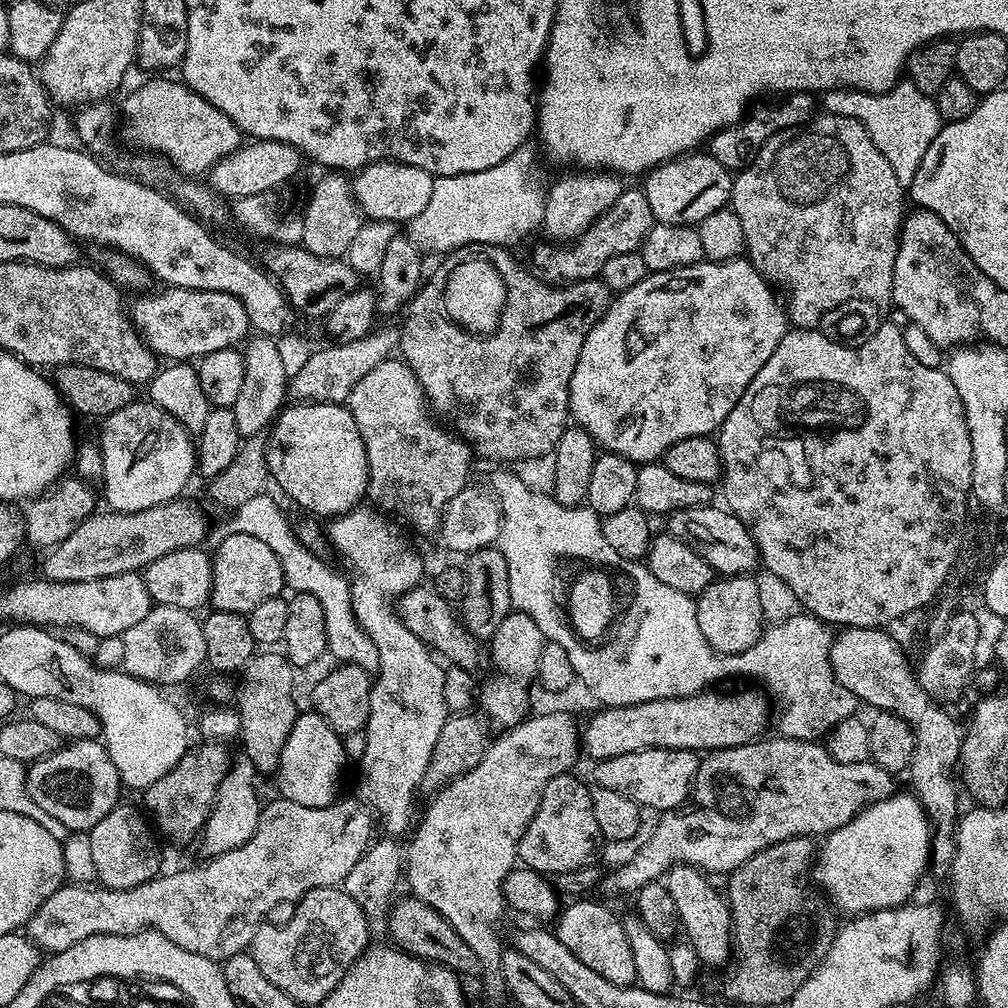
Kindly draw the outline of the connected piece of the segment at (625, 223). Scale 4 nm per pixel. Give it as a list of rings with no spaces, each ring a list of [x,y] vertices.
[[[625,187],[618,202],[614,202],[614,206],[610,206],[606,214],[599,216],[578,239],[565,243],[563,246],[557,246],[552,242],[543,242],[544,244],[538,245],[536,253],[532,256],[531,267],[545,281],[556,286],[563,285],[565,282],[597,279],[602,266],[606,266],[606,261],[614,258],[614,254],[630,254],[637,251],[640,243],[646,238],[646,234],[652,229],[653,223],[650,202],[646,202],[643,187]]]

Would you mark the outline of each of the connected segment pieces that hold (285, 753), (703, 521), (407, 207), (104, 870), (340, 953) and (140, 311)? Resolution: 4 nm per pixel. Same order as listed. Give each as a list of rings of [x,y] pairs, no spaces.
[[[315,710],[301,711],[294,722],[294,730],[290,730],[290,738],[286,738],[286,746],[282,746],[282,758],[274,779],[280,783],[279,795],[290,802],[298,802],[298,806],[321,808],[330,806],[341,795],[340,783],[344,780],[344,741],[341,733],[324,721]]]
[[[694,506],[686,510],[678,510],[667,517],[667,531],[679,538],[686,540],[695,546],[704,561],[712,567],[713,573],[720,576],[743,576],[755,573],[760,564],[760,551],[750,534],[733,512],[728,511],[727,507]]]
[[[395,160],[369,162],[365,168],[359,169],[355,179],[351,181],[352,194],[360,206],[361,213],[369,221],[407,222],[413,220],[418,214],[422,214],[422,210],[426,210],[430,202],[430,194],[434,194],[434,178],[429,172],[418,166],[398,164]]]
[[[119,804],[88,833],[96,880],[101,887],[133,889],[134,886],[144,885],[146,881],[153,880],[159,875],[161,868],[157,837],[151,825],[148,826],[145,821],[147,822],[147,819],[142,812],[140,814],[126,804]]]
[[[340,886],[310,890],[295,901],[292,910],[292,917],[285,924],[260,925],[252,939],[250,954],[266,979],[290,994],[297,1005],[319,1006],[369,947],[370,927],[362,908]]]
[[[167,286],[159,290],[161,292],[152,290],[137,295],[133,299],[136,301],[130,304],[132,325],[157,357],[164,359],[165,356],[168,362],[196,362],[201,356],[214,354],[214,350],[237,347],[249,335],[246,306],[242,306],[234,294],[222,294],[222,290],[190,290]]]

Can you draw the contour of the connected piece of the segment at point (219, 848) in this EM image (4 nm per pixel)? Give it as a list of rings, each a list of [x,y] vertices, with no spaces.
[[[247,758],[233,759],[228,773],[220,783],[216,792],[216,801],[212,803],[212,812],[204,823],[204,831],[199,837],[201,857],[221,856],[254,838],[254,830],[258,830],[262,799],[256,793],[256,767]]]

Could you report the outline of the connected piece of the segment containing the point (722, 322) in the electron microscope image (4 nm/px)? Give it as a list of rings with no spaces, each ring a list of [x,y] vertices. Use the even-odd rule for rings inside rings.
[[[747,258],[727,260],[721,264],[701,262],[694,266],[675,268],[669,272],[654,272],[648,275],[638,286],[630,286],[630,290],[619,293],[606,310],[606,314],[586,334],[586,342],[582,342],[582,354],[578,354],[578,366],[574,366],[574,378],[570,378],[570,398],[568,410],[571,419],[579,427],[584,428],[592,436],[592,441],[603,451],[613,452],[637,465],[651,464],[659,461],[664,452],[674,442],[682,442],[695,436],[712,436],[719,429],[720,423],[734,410],[740,395],[754,382],[754,374],[766,366],[770,354],[782,342],[784,333],[789,331],[790,321],[785,305],[776,301],[773,285],[764,279],[752,261]]]

